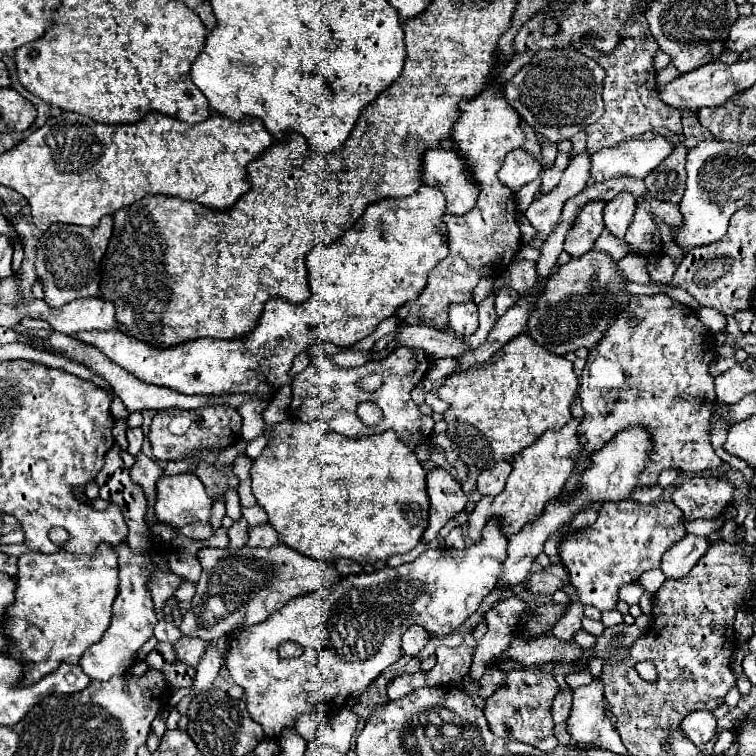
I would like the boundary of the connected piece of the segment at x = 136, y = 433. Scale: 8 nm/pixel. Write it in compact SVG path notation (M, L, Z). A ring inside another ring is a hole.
M142 427L128 429L128 431L126 431L126 439L128 439L128 453L130 453L130 455L136 455L136 453L140 451L140 447L142 447L144 441Z

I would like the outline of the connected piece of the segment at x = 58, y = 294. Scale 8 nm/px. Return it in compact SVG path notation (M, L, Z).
M106 215L96 227L54 223L36 243L36 277L42 281L46 303L50 307L62 307L78 297L100 295L100 261L106 253L112 233L112 217Z

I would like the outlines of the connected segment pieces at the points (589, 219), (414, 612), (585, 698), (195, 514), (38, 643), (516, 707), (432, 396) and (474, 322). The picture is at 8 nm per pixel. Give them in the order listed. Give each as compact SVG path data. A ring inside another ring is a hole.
M588 201L576 215L576 221L570 227L564 241L564 251L568 251L572 257L588 253L594 247L598 235L604 231L604 221L602 221L604 205L606 205L604 201Z
M490 517L482 529L482 537L480 541L464 547L462 551L454 551L454 549L426 549L420 557L416 557L412 563L404 563L400 567L382 567L378 571L372 571L372 573L356 573L356 575L346 575L342 577L340 585L336 587L330 587L330 589L320 589L320 591L314 591L314 593L308 593L308 595L302 595L302 597L296 597L292 601L288 601L282 609L278 609L270 619L266 619L264 623L258 623L258 625L252 625L248 631L246 629L240 629L240 633L236 633L234 641L234 649L230 651L230 657L228 657L228 671L232 673L236 685L240 685L246 693L246 707L248 707L248 713L252 715L254 721L258 721L264 729L264 735L266 737L278 737L284 729L290 729L294 727L294 721L298 715L306 713L306 711L320 711L320 713L326 713L326 715L332 715L336 713L344 703L346 699L352 695L352 693L362 693L388 665L392 665L394 661L398 661L398 657L402 655L400 651L400 637L402 633L406 631L408 625L416 623L416 625L422 625L430 635L448 635L452 631L456 631L472 613L476 613L478 605L482 603L482 599L494 589L494 585L498 583L498 577L502 573L502 565L504 565L504 559L506 559L506 547L508 547L508 537L502 533L502 523L498 521L498 517ZM282 641L296 641L304 647L304 653L300 657L294 657L294 659L282 659L278 655L278 645Z
M592 681L590 685L574 689L574 701L566 731L578 745L594 745L628 755L614 723L604 713L602 681Z
M194 473L160 477L156 483L156 519L170 527L188 523L210 523L212 501L206 487Z
M100 543L92 555L24 553L18 559L16 581L16 597L8 609L4 633L14 639L8 653L24 663L28 685L58 669L62 661L78 663L82 653L100 641L118 595L118 555L112 553L110 543Z
M514 669L506 673L506 683L496 689L496 693L486 701L484 715L488 719L490 731L504 737L506 741L520 741L542 751L552 751L558 741L552 735L554 723L550 717L552 701L558 693L558 683L552 675L542 673L540 669Z
M426 393L426 401L424 401L434 413L440 413L440 415L444 415L446 411L448 411L448 403L446 401L442 401L436 393Z
M462 303L450 307L450 327L458 337L468 337L478 329L478 309L476 305Z

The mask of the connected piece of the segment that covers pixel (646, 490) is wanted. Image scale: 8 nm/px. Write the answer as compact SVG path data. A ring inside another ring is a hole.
M658 485L654 487L653 486L645 486L638 487L638 489L635 489L632 492L632 495L630 496L630 499L638 502L638 503L644 503L644 504L650 504L656 500L656 497L658 498L658 493L662 493L662 488Z

